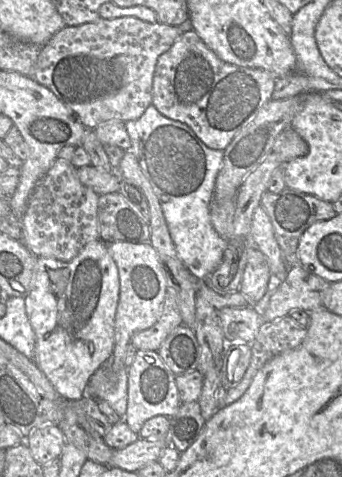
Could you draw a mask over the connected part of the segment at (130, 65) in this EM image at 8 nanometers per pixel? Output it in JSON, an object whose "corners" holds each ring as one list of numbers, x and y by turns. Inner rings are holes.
{"corners":[[100,17,79,26,66,26,42,46,33,79,53,92,87,129,104,122,137,120,152,105,153,76,159,56,169,50,181,34,179,27,149,23,135,17]]}

